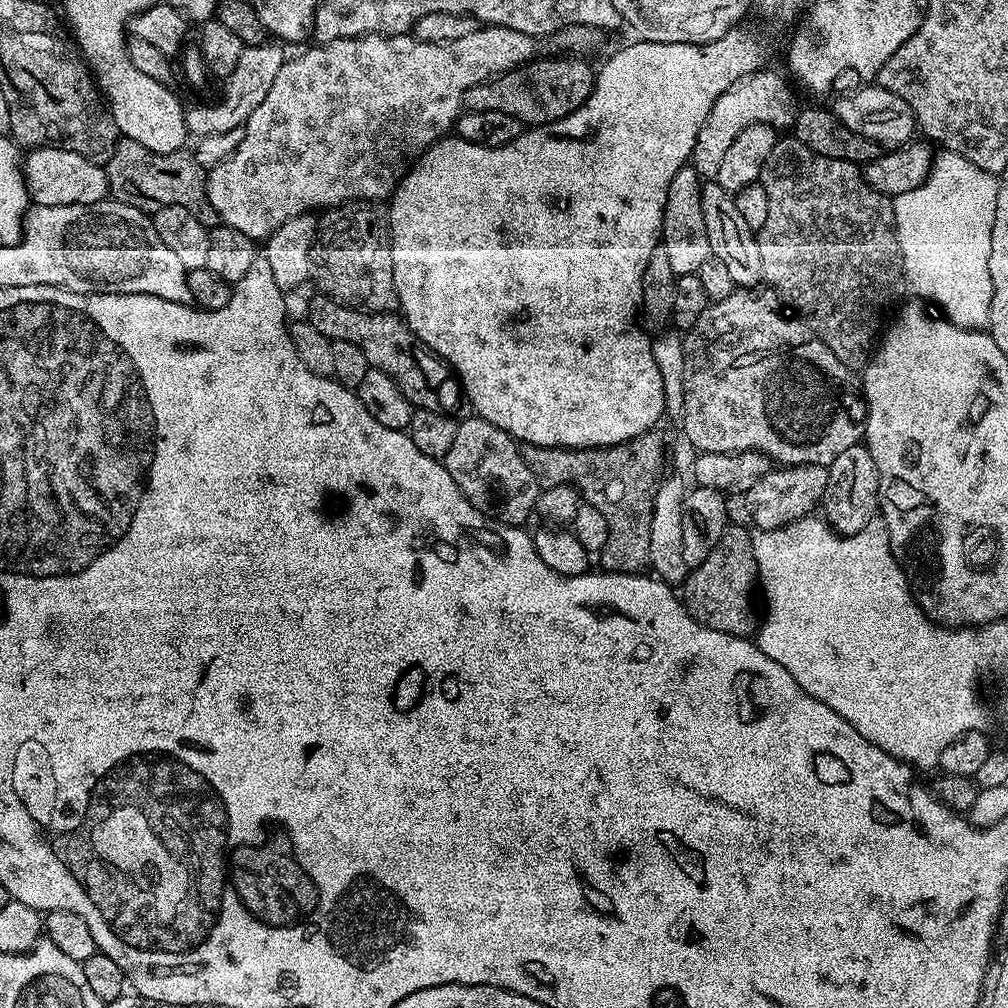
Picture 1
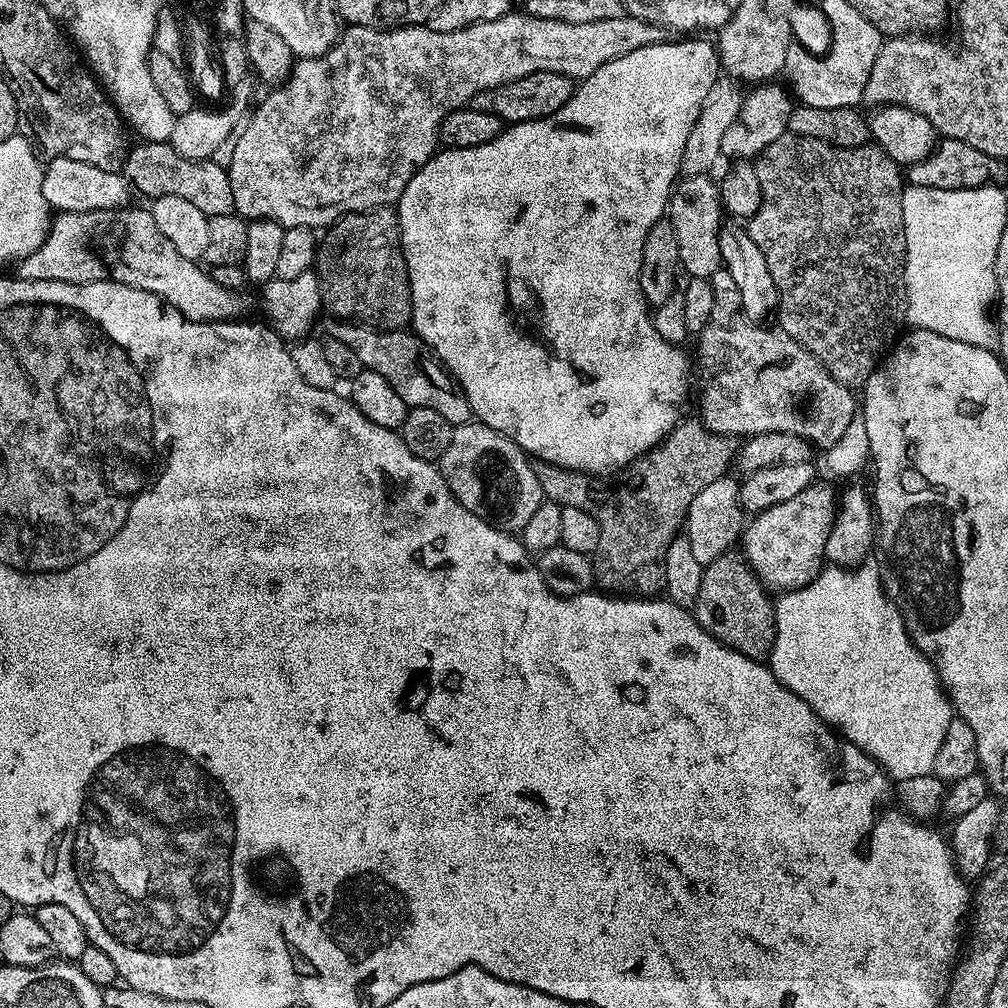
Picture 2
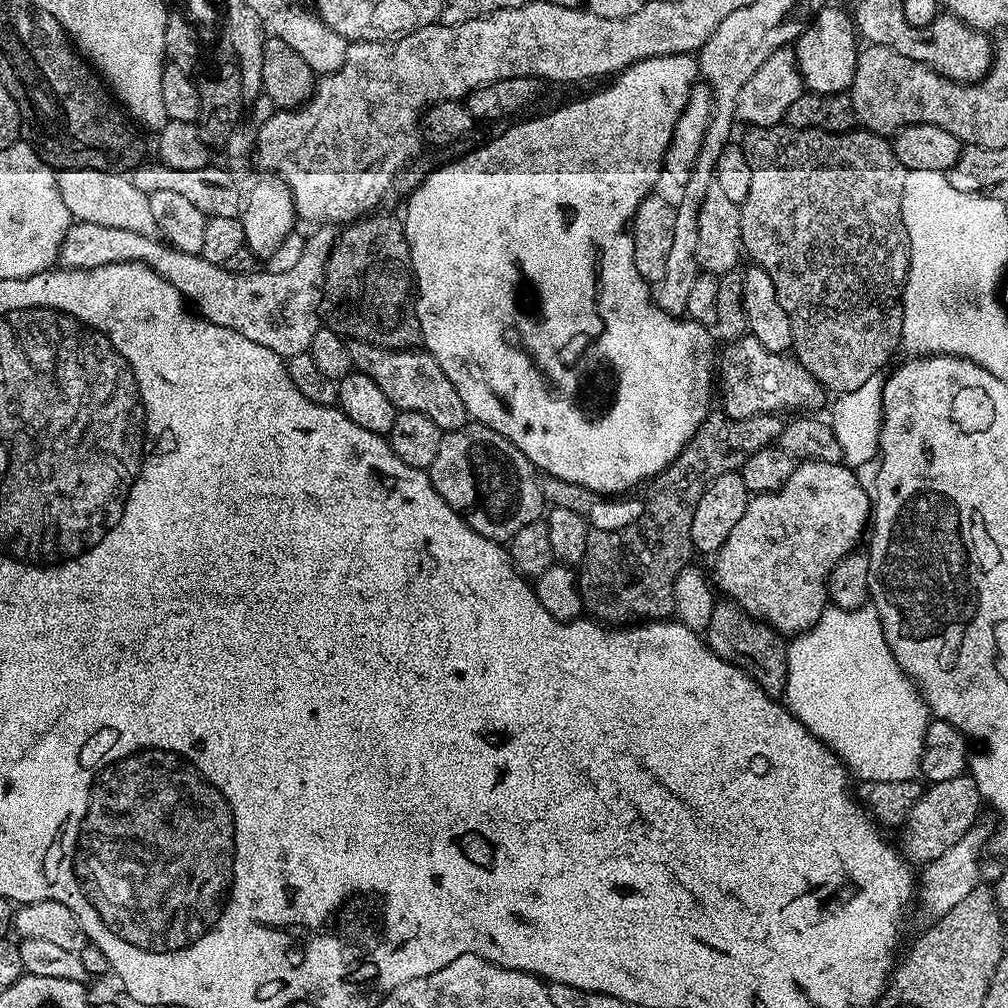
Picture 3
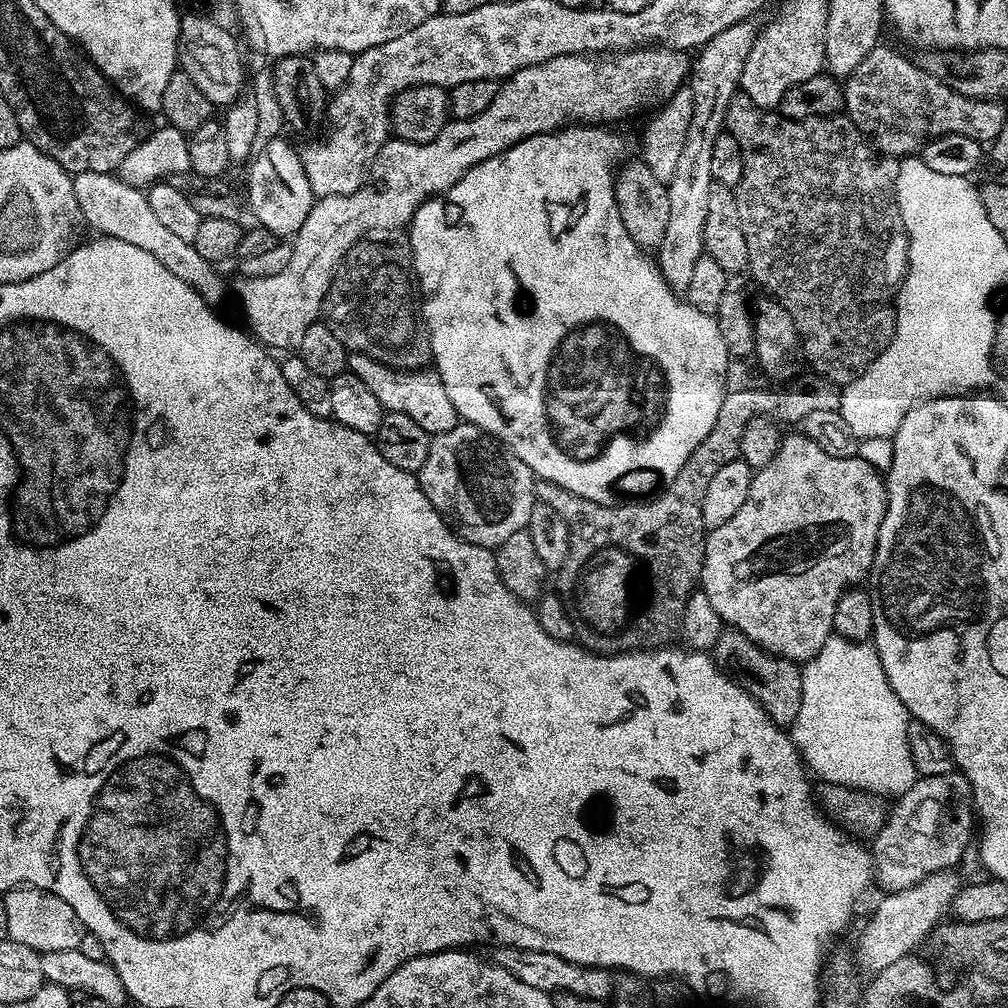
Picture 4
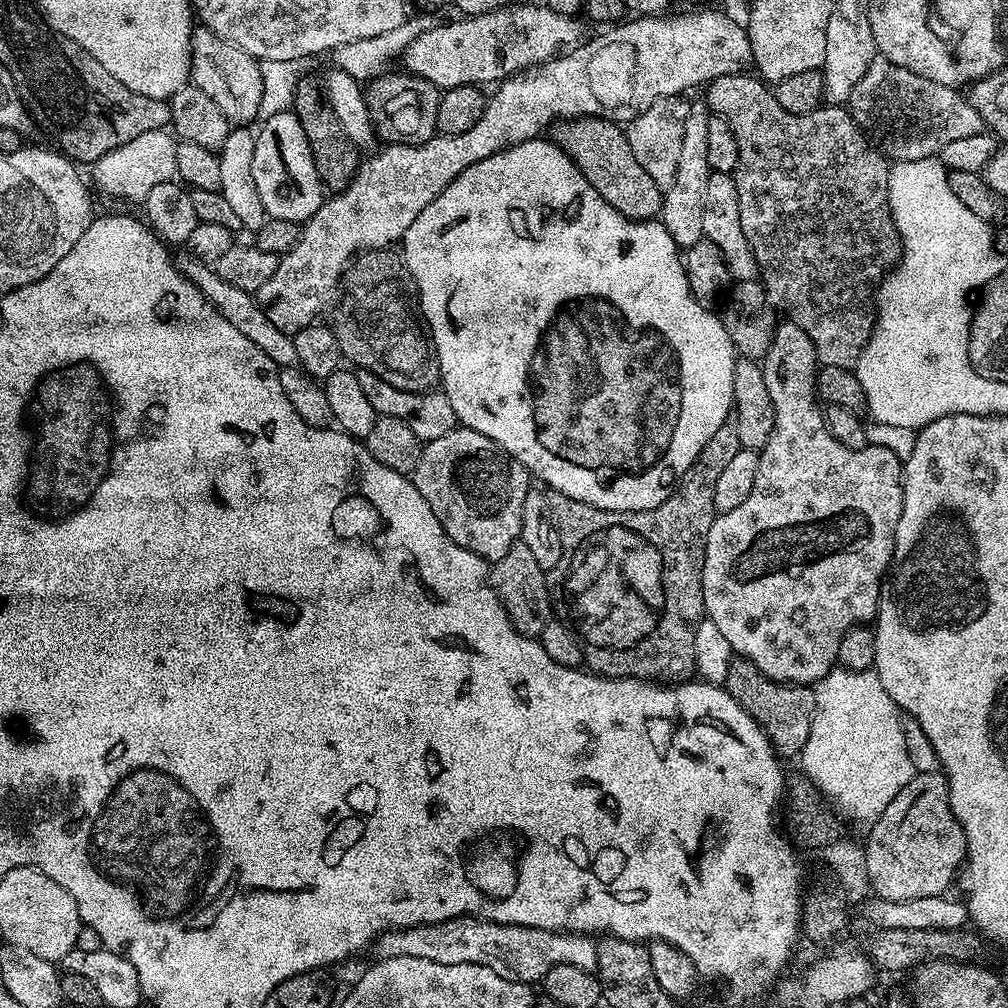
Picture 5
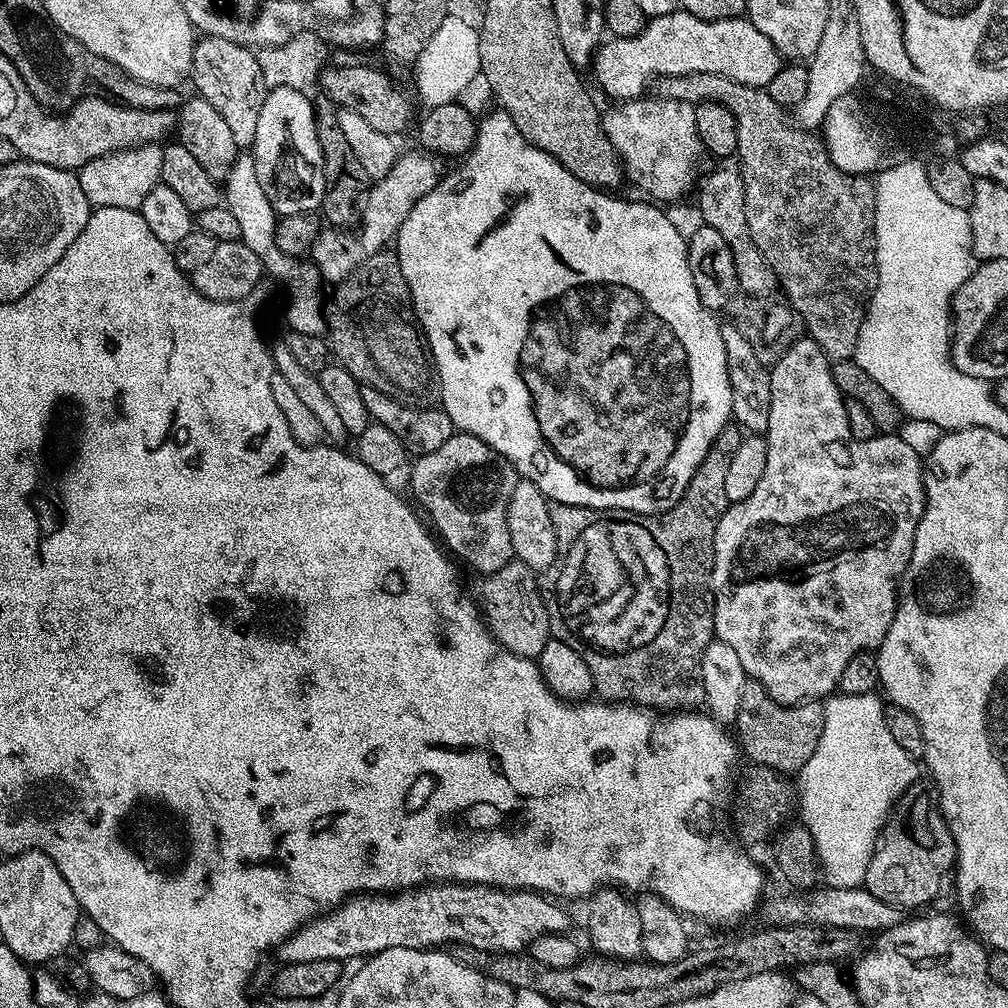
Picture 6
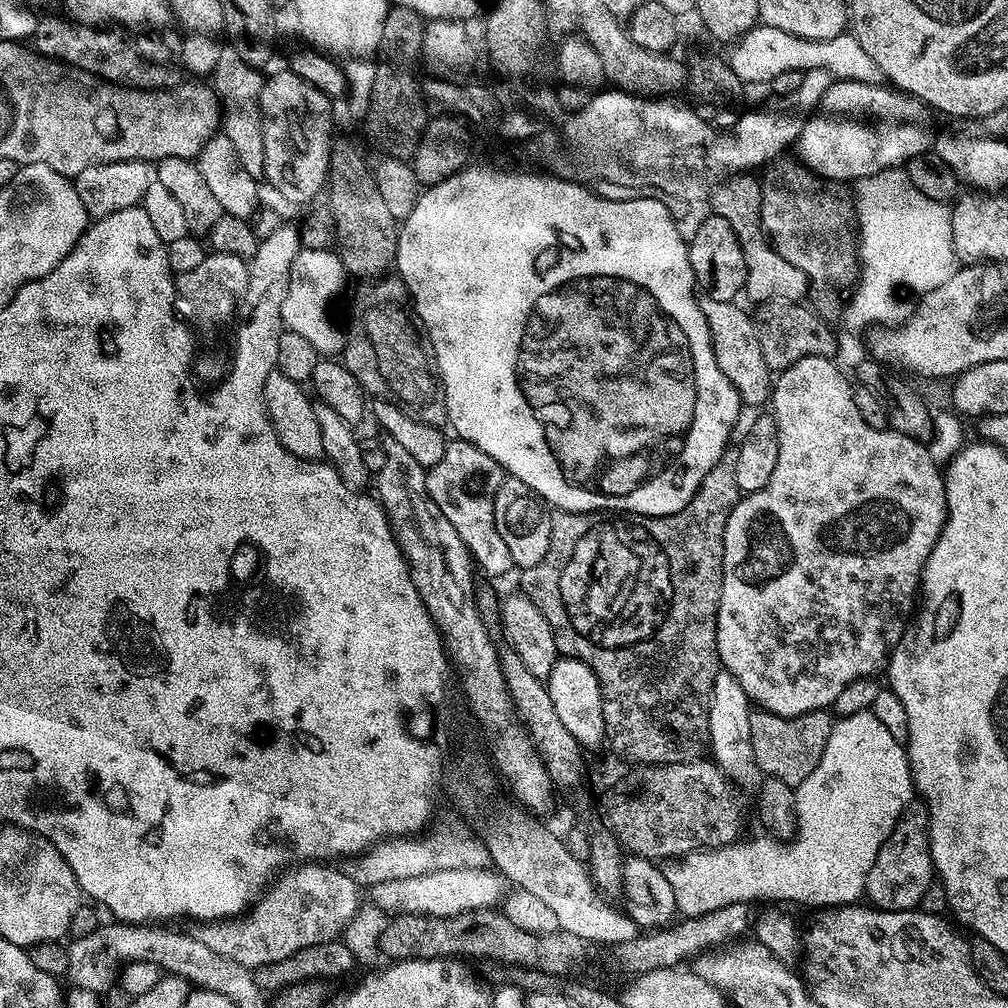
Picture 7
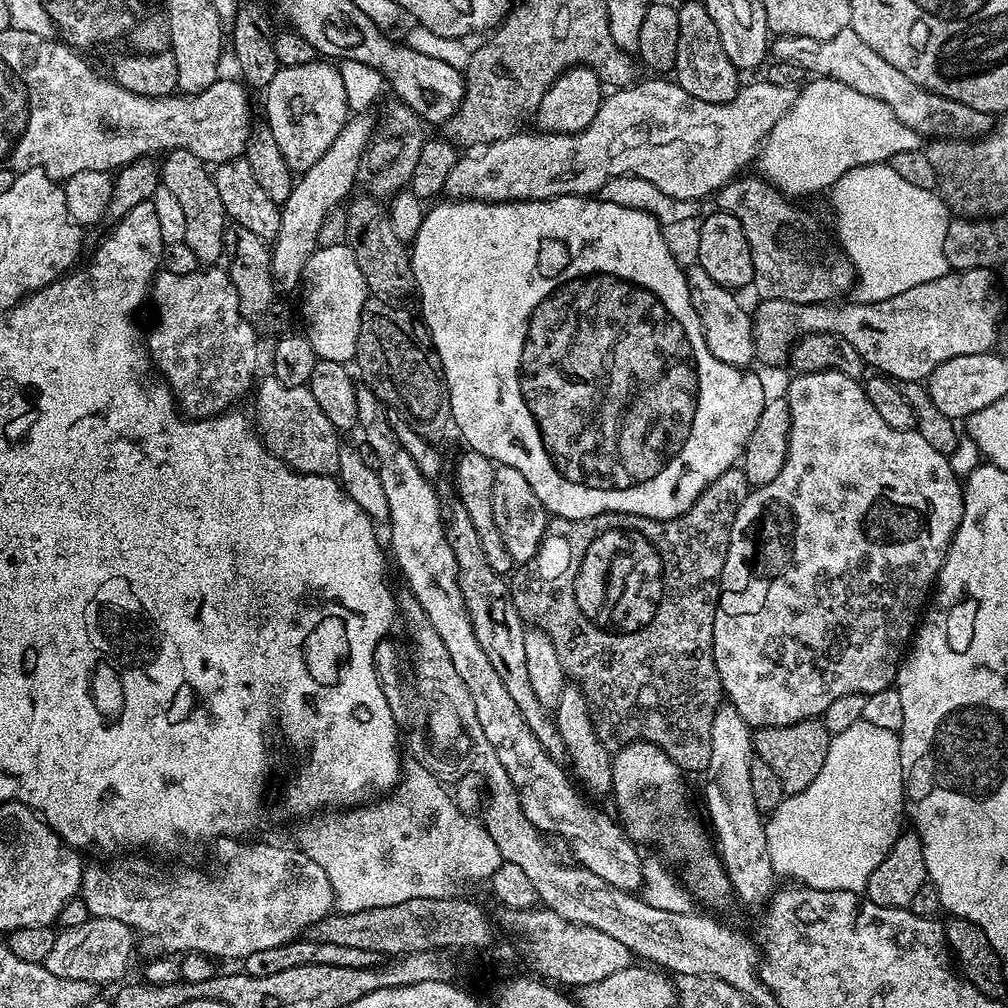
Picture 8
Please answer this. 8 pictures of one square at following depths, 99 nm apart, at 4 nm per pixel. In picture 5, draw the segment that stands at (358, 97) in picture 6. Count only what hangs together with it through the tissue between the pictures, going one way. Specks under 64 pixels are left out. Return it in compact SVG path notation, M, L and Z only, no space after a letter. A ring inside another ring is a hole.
M407 71L392 72L389 76L380 74L367 85L366 99L368 113L372 125L376 127L376 135L385 145L389 144L425 144L431 136L437 135L436 122L438 120L438 106L442 95L441 89L435 88L428 80Z

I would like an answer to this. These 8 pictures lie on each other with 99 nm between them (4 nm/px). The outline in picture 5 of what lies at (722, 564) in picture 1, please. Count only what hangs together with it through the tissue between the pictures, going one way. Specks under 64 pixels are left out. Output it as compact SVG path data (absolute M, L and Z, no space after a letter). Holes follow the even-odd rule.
M733 658L722 687L732 695L734 702L738 702L738 706L742 706L742 710L746 710L746 714L750 714L750 718L754 718L776 749L777 756L799 757L800 751L806 746L806 738L810 738L810 722L814 718L816 705L815 691L809 685L779 684L777 680L761 674L754 662Z

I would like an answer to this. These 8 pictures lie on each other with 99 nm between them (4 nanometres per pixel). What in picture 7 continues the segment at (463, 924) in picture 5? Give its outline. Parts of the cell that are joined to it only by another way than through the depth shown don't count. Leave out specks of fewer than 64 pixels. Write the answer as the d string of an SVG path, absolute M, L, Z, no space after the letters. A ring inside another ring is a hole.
M309 862L301 866L293 866L276 877L268 885L263 896L239 918L219 922L204 922L199 925L198 935L210 950L217 954L226 954L226 958L234 958L242 966L254 969L266 966L270 962L282 962L282 958L290 958L306 946L318 946L327 940L335 940L343 933L347 924L361 911L361 885L347 872L339 872L336 866L325 866L320 862ZM491 869L438 871L434 874L422 875L418 878L405 880L391 880L390 882L375 885L371 889L372 896L381 913L394 912L397 917L402 916L457 916L463 912L481 912L484 908L495 909L503 905L510 892L510 885L499 872Z

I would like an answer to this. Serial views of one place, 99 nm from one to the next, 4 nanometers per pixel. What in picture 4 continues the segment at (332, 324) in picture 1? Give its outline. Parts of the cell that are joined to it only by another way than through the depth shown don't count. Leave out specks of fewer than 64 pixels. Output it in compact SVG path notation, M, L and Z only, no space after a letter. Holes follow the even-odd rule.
M353 352L348 357L348 371L362 378L362 382L374 393L378 402L382 402L385 412L406 414L406 418L418 422L418 426L422 426L422 430L426 430L431 437L446 434L446 430L454 430L454 426L461 423L460 415L454 410L454 402L450 402L450 394L446 394L446 386L442 386L442 378L431 367L407 372L401 368L386 366L361 352Z

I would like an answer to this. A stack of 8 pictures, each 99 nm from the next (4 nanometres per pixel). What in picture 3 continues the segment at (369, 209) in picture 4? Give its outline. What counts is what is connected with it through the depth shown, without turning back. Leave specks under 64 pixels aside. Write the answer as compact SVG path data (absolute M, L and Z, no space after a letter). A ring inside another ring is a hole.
M94 222L73 223L62 244L59 263L66 268L93 268L107 264L145 264L166 282L180 291L185 301L210 324L226 326L274 350L285 358L308 351L314 334L322 327L322 301L324 299L324 267L336 243L337 229L320 226L316 233L305 239L302 258L291 270L282 274L230 274L223 264L206 262L201 255L191 256L166 246L156 236L134 234L134 230L114 230L114 226L98 226Z

